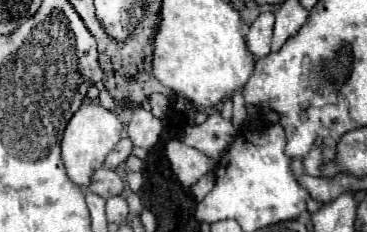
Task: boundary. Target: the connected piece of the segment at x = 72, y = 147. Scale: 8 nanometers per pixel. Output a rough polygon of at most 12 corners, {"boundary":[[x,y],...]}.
{"boundary":[[83,104],[61,140],[67,176],[89,188],[121,138],[121,120]]}

